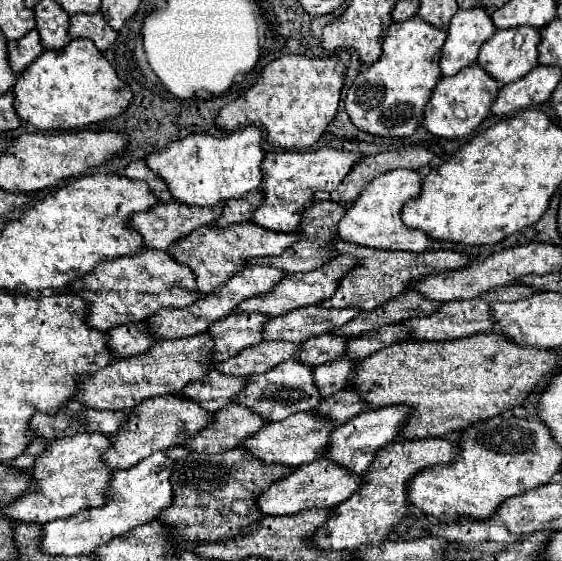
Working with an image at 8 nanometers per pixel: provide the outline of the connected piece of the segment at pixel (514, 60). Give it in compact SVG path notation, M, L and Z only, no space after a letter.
M516 26L516 28L496 30L494 36L482 44L476 64L484 72L488 72L496 82L502 82L502 84L516 82L516 80L524 78L532 68L538 66L538 40L540 40L540 32L532 26Z

